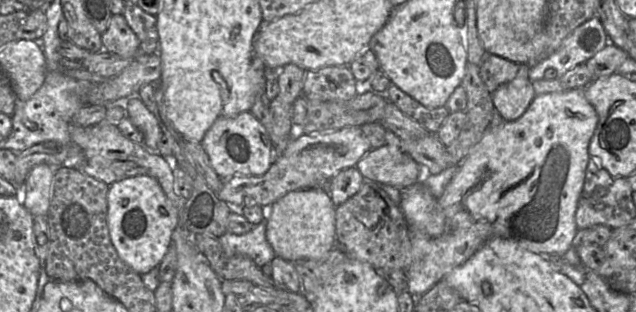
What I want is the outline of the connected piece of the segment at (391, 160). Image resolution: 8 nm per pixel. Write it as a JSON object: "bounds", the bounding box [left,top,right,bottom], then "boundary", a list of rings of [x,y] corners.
{"bounds":[355,142,424,190],"boundary":[[[394,142],[371,149],[355,167],[364,179],[400,190],[420,181],[424,172],[423,168]]]}

